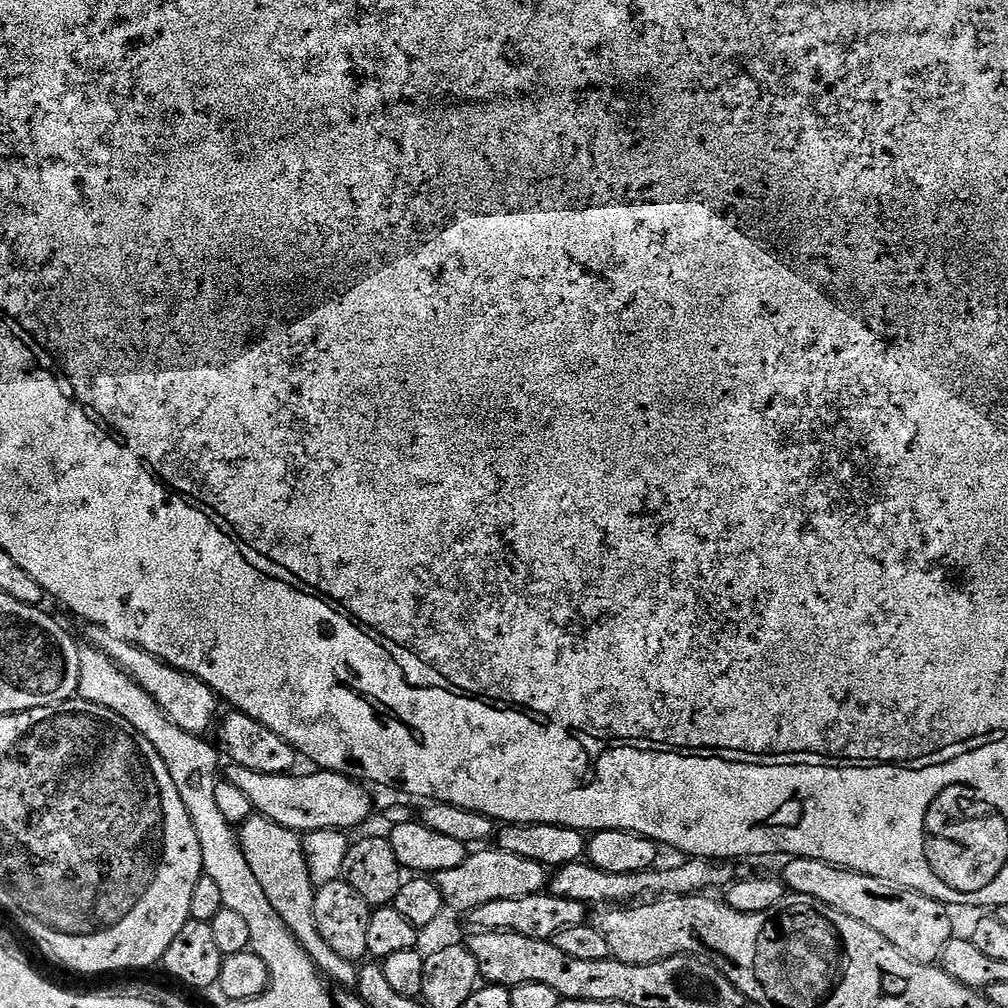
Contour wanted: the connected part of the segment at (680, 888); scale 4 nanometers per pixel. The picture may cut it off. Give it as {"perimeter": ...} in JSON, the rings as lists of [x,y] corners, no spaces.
{"perimeter":[[[688,858],[685,861],[685,864],[676,864],[673,868],[657,867],[655,870],[635,872],[634,874],[610,874],[598,870],[593,864],[587,862],[561,864],[551,873],[552,881],[550,881],[550,876],[546,884],[546,892],[549,896],[564,896],[567,900],[576,900],[585,906],[604,903],[607,905],[609,902],[635,901],[637,898],[643,897],[640,896],[643,892],[656,892],[652,894],[663,894],[664,896],[708,894],[713,891],[711,888],[727,889],[728,885],[733,883],[738,876],[737,865],[732,862],[707,858]]]}

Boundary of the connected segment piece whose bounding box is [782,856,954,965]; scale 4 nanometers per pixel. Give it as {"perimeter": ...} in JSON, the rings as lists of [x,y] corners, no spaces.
{"perimeter":[[[797,856],[787,863],[782,883],[789,893],[797,892],[800,898],[813,896],[815,900],[826,902],[826,906],[870,926],[870,930],[878,930],[886,942],[894,942],[894,946],[914,962],[935,965],[946,942],[954,938],[949,905],[941,900],[814,858]]]}

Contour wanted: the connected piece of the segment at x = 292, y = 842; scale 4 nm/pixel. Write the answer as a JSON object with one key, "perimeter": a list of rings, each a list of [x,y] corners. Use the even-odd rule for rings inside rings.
{"perimeter":[[[252,814],[238,828],[240,845],[246,854],[246,862],[250,870],[254,870],[254,878],[262,886],[266,898],[270,898],[270,906],[278,910],[282,922],[292,931],[292,937],[300,943],[304,955],[323,976],[329,976],[329,981],[336,985],[339,980],[353,980],[356,985],[360,982],[360,973],[357,965],[351,960],[342,958],[326,946],[326,942],[316,929],[312,918],[312,898],[314,886],[306,878],[307,865],[303,859],[302,842],[291,828],[283,828],[259,814]]]}

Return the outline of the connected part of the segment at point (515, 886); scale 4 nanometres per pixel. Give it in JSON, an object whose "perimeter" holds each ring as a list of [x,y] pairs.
{"perimeter":[[[499,846],[491,847],[485,852],[473,851],[457,868],[435,873],[434,887],[443,896],[445,905],[452,907],[453,904],[456,908],[471,910],[486,902],[502,898],[534,896],[541,891],[542,881],[546,876],[545,865],[530,858],[518,858],[518,854],[503,852]]]}

